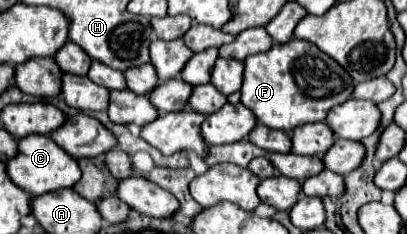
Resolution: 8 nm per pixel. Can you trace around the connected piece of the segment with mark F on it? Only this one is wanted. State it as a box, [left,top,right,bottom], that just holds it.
[241,37,353,131]

